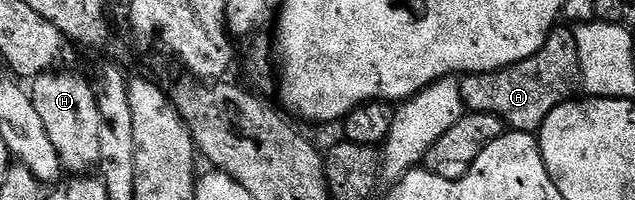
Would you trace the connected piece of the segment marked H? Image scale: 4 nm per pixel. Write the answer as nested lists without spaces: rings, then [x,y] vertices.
[[[51,70],[33,81],[34,88],[29,89],[32,106],[36,106],[36,114],[40,114],[44,122],[44,130],[48,130],[48,138],[52,146],[56,146],[56,154],[60,154],[63,169],[70,174],[90,174],[98,167],[100,158],[100,110],[95,89],[82,76],[73,76],[63,70]]]

